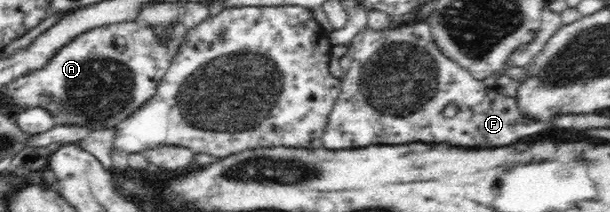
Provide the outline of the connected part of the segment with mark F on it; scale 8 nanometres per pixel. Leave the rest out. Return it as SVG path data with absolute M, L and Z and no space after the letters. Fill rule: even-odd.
M417 20L410 24L394 25L387 30L371 30L365 28L353 38L351 42L353 51L350 68L347 75L340 80L340 93L337 100L332 106L328 116L328 121L324 133L320 136L325 148L329 150L343 150L345 148L363 148L371 144L407 144L407 142L449 142L453 146L505 146L505 144L515 144L519 140L525 140L529 136L539 136L543 134L541 121L533 121L525 113L519 111L519 105L516 104L515 97L504 97L503 94L497 93L492 86L483 85L476 77L463 70L458 63L447 58L441 49L435 44L431 27L425 20Z

